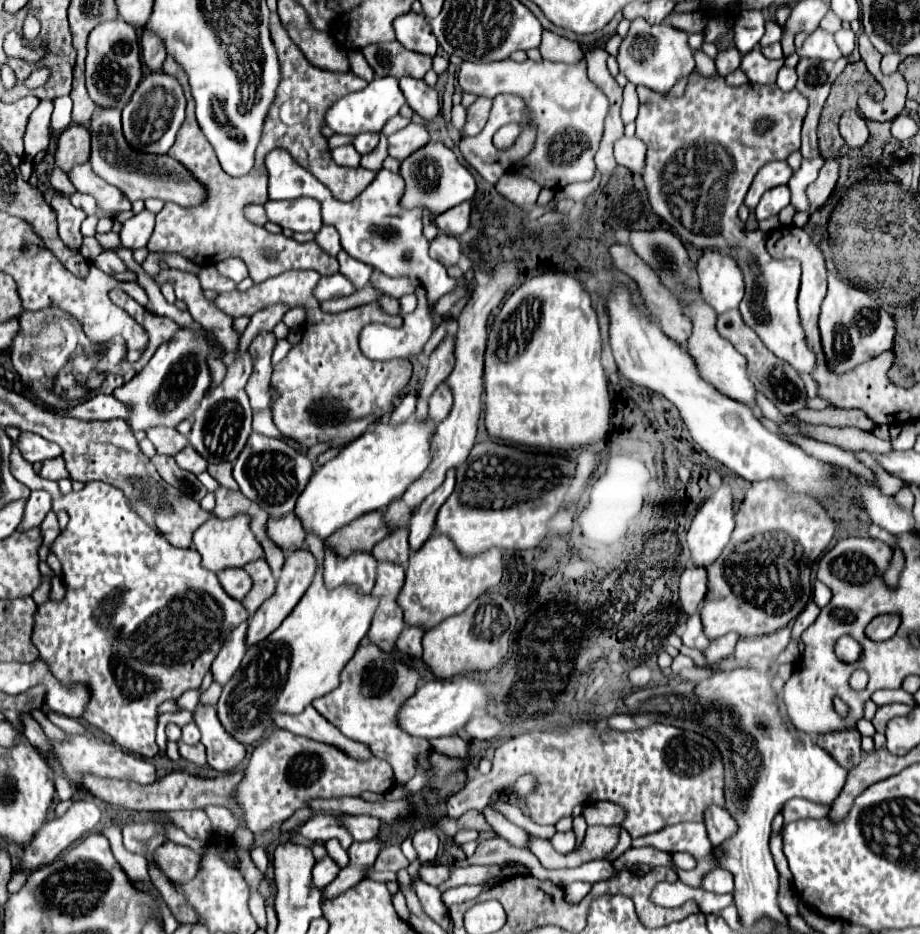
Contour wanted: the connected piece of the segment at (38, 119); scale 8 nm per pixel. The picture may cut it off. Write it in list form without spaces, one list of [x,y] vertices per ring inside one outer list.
[[[41,100],[35,112],[29,118],[27,132],[25,132],[25,156],[33,160],[35,154],[49,146],[49,120],[53,112],[53,100]]]

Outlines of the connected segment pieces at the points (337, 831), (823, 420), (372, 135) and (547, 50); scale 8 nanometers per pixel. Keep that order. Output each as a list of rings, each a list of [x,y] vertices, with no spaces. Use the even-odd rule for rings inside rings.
[[[317,814],[313,816],[313,820],[305,822],[303,826],[299,826],[299,834],[303,838],[309,838],[313,842],[323,842],[329,838],[337,838],[344,849],[348,849],[353,843],[353,838],[347,834],[345,828],[341,828],[335,820],[335,816],[331,814]]]
[[[825,408],[825,410],[799,410],[795,416],[803,418],[811,424],[829,424],[829,426],[855,426],[861,430],[873,430],[877,424],[867,420],[859,410],[841,410],[841,408]]]
[[[361,132],[361,134],[355,136],[353,146],[355,146],[355,150],[359,154],[367,154],[367,152],[371,152],[377,146],[377,142],[379,142],[379,134],[377,132],[367,132],[367,134]]]
[[[549,30],[543,32],[543,40],[539,46],[539,52],[543,58],[553,60],[553,62],[567,62],[573,64],[581,58],[581,48],[577,42],[571,42],[563,36],[557,36]]]

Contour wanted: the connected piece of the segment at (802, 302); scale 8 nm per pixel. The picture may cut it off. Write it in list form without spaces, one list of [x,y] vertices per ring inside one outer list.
[[[781,226],[777,230],[773,230],[769,236],[769,242],[767,242],[767,250],[773,258],[797,258],[801,262],[801,268],[803,268],[803,276],[801,276],[801,290],[799,290],[799,314],[801,314],[801,324],[803,324],[803,330],[805,330],[805,336],[807,336],[807,342],[809,346],[815,350],[815,352],[821,352],[823,354],[823,346],[821,346],[821,340],[819,340],[819,312],[821,312],[821,304],[825,300],[825,292],[827,292],[827,270],[825,270],[825,256],[823,252],[819,250],[817,244],[813,244],[811,236],[803,230],[803,228],[797,228],[797,226]]]

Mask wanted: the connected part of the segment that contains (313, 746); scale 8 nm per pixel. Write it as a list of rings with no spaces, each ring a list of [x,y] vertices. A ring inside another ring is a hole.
[[[273,730],[253,748],[235,798],[245,810],[243,820],[247,828],[253,834],[267,834],[275,832],[297,808],[307,806],[311,798],[359,796],[365,790],[385,794],[393,786],[395,776],[391,764],[377,756],[371,756],[371,760],[351,760],[335,744],[321,744],[287,730]]]

